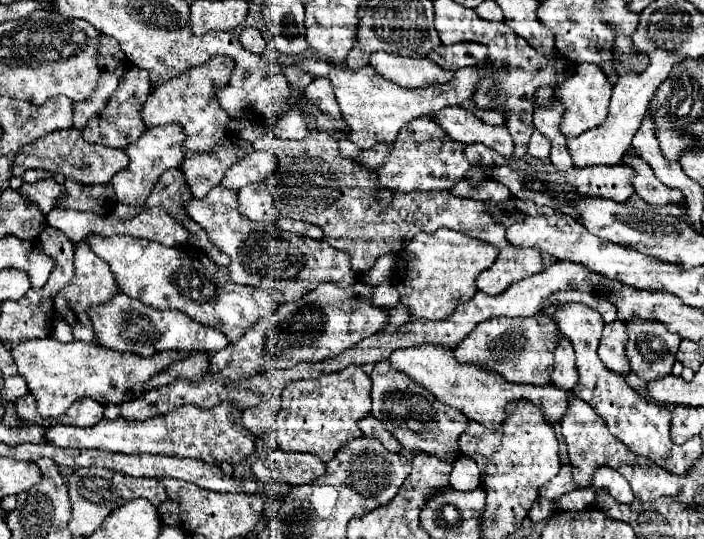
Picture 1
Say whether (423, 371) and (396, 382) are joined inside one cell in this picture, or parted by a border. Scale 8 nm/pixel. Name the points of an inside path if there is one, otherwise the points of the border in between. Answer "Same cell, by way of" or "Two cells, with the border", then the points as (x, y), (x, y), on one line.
Two cells, with the border (389, 360), (396, 370), (403, 372), (414, 380), (415, 383), (427, 388), (427, 391), (435, 396), (435, 401), (439, 402), (439, 404)

